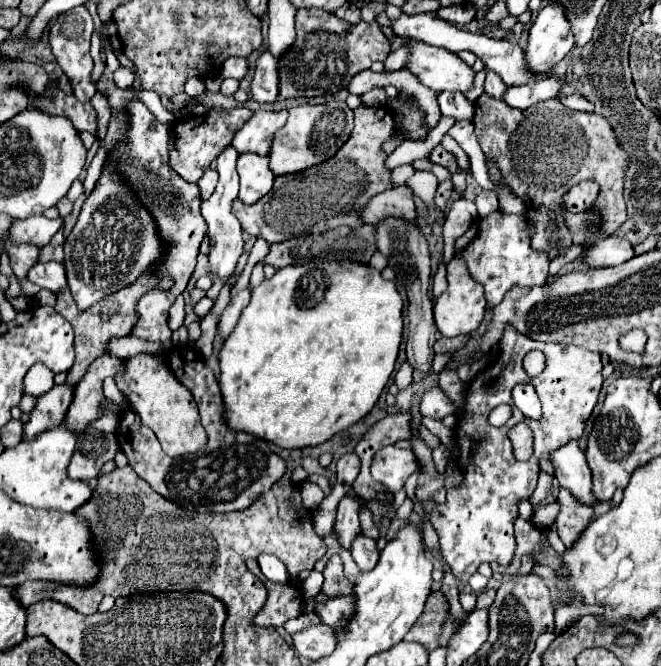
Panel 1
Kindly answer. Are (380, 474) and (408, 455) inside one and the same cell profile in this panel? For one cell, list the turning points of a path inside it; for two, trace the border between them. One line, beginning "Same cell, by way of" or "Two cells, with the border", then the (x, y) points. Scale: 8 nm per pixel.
Same cell, by way of (394, 464)

